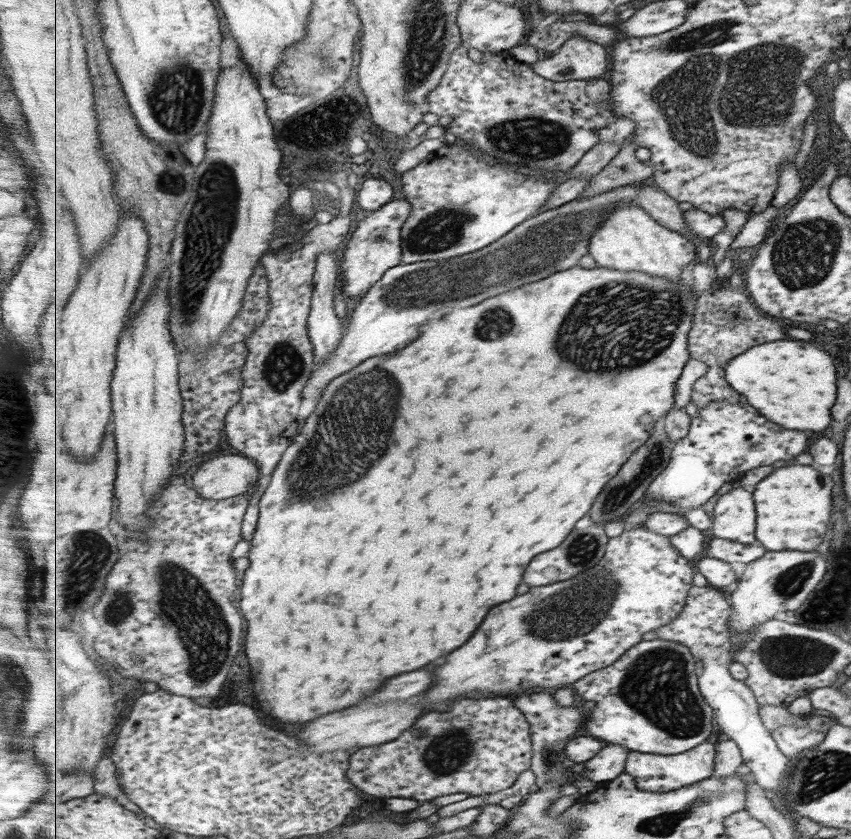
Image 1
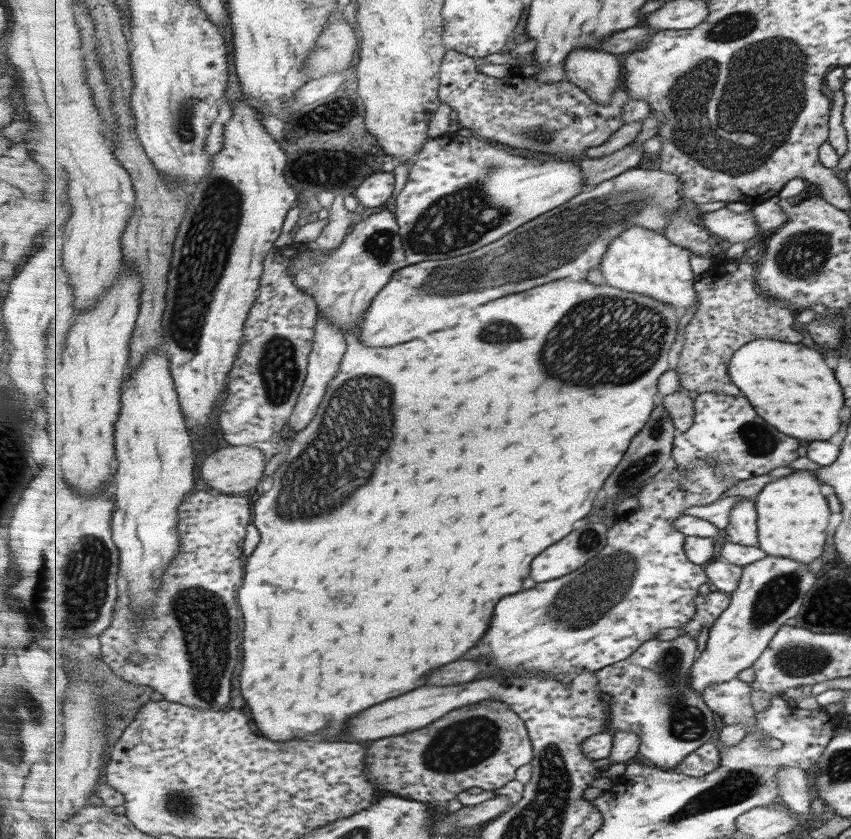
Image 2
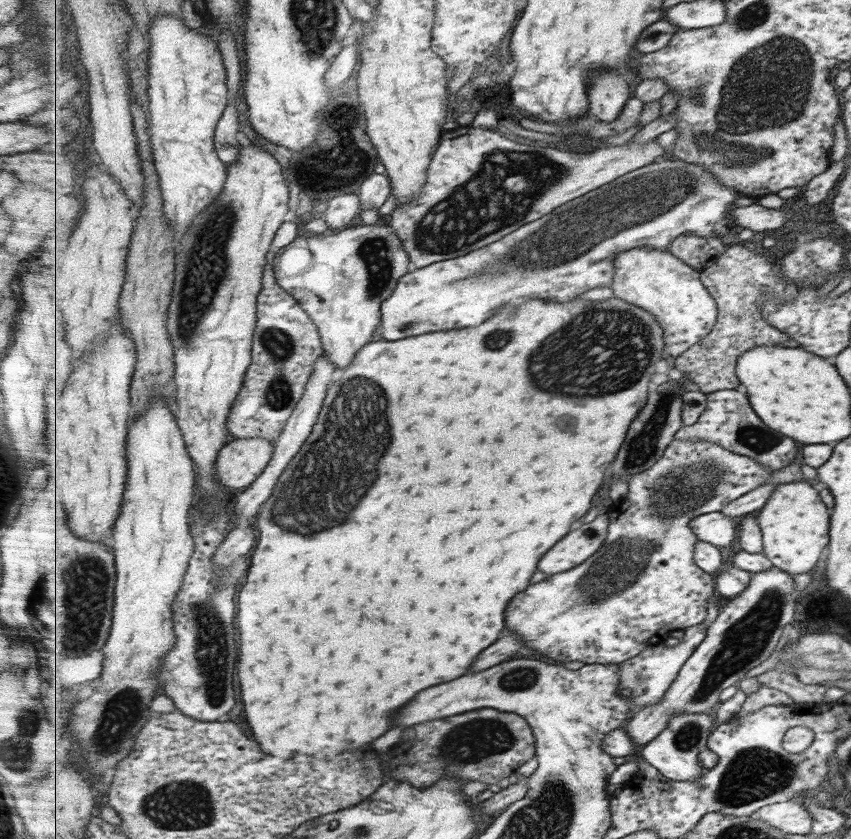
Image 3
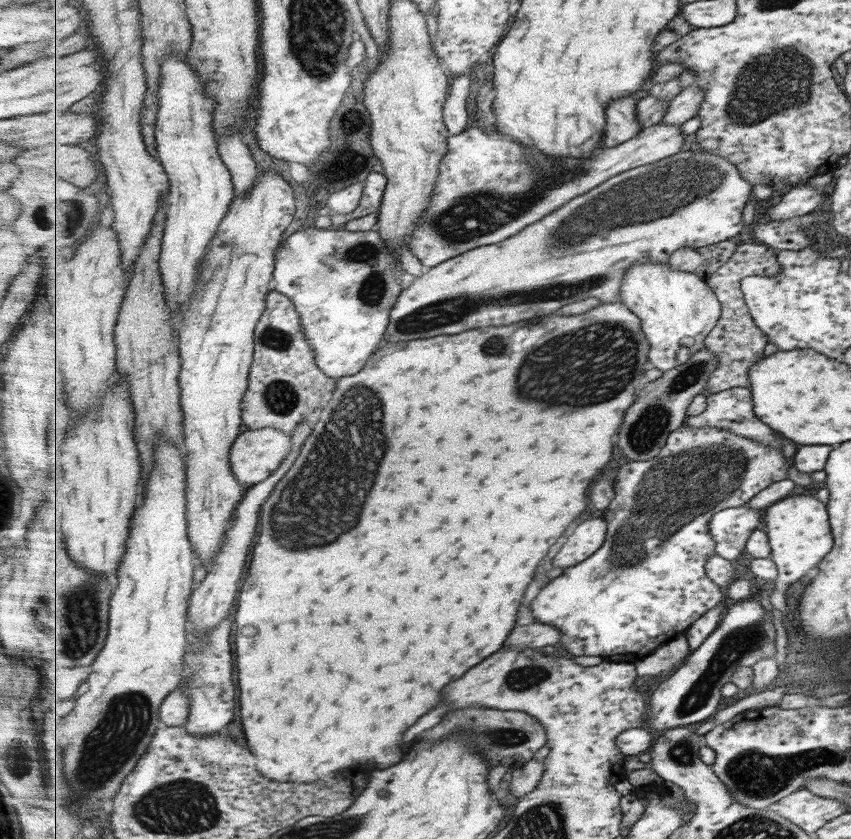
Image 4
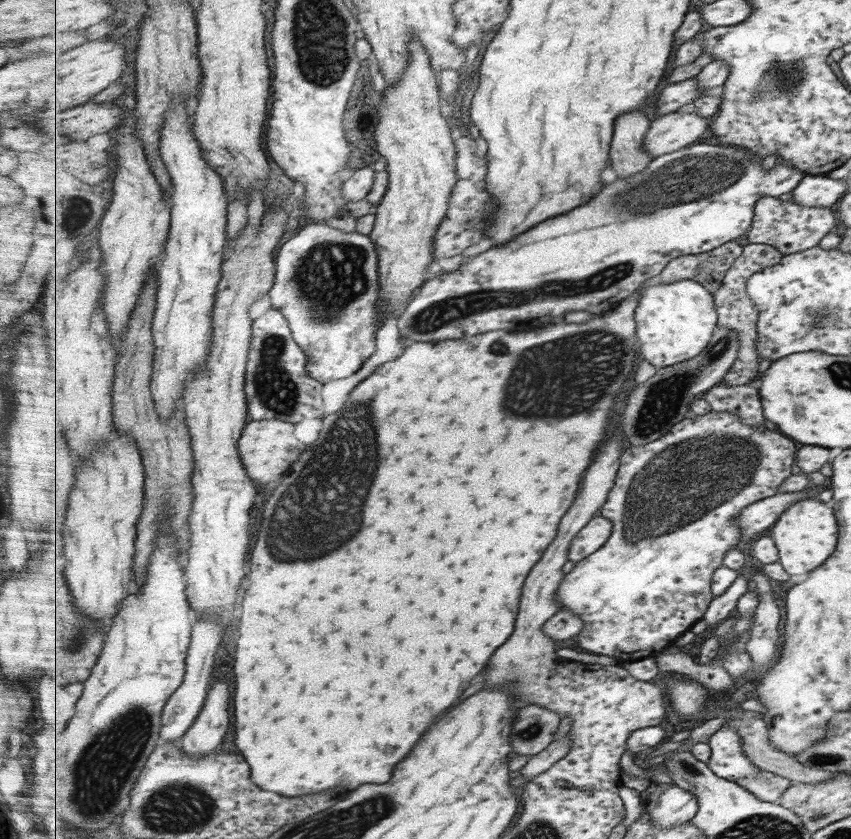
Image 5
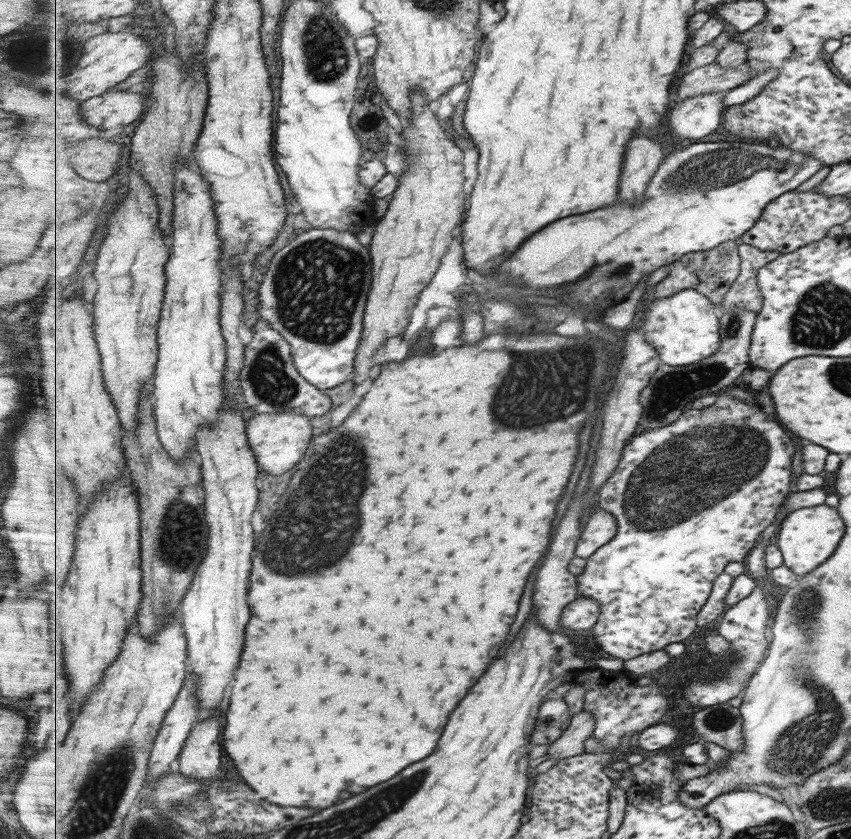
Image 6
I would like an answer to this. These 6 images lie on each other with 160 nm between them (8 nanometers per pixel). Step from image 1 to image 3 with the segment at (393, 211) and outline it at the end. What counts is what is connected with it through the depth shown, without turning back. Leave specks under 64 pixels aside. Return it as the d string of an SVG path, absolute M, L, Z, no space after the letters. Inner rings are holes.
M391 224L359 225L329 234L301 233L295 242L280 253L275 262L276 278L285 290L292 294L311 318L316 322L325 354L335 364L335 368L345 370L351 366L355 354L367 344L378 338L382 306L396 290L401 277L412 270L410 257L404 244Z

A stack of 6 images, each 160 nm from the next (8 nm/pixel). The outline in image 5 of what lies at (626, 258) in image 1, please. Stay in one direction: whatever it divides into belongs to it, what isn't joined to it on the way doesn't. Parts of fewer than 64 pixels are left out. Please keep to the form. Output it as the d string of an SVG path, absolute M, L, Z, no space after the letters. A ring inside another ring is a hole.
M651 280L639 291L641 298L636 319L641 356L661 368L691 360L708 348L719 326L720 315L714 295L703 283L696 280L674 283Z

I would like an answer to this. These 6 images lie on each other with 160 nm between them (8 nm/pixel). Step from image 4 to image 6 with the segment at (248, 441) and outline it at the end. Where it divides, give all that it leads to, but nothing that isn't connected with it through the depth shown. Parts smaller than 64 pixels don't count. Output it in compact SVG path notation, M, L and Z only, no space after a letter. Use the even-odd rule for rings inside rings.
M277 412L275 414L251 414L247 419L247 433L249 444L256 454L261 470L273 476L289 474L289 470L305 459L305 452L309 452L313 441L313 426L311 416L296 412Z

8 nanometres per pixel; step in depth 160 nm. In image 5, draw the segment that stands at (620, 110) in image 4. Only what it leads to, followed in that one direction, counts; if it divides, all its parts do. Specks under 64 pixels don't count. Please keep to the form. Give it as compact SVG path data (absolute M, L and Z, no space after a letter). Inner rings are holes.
M641 111L623 113L618 118L610 150L611 166L618 177L636 176L651 164L653 156L644 150L644 138L651 125Z

